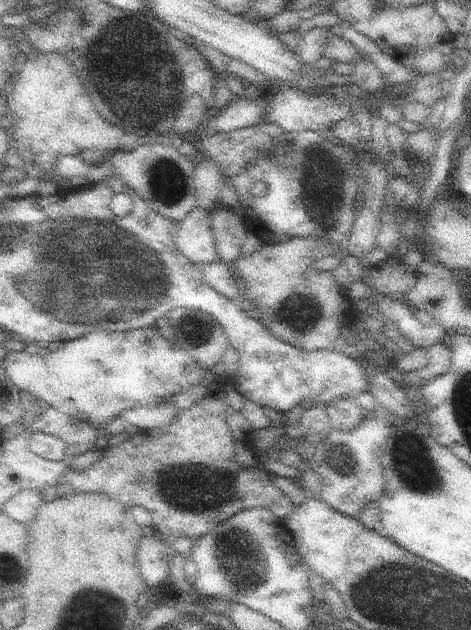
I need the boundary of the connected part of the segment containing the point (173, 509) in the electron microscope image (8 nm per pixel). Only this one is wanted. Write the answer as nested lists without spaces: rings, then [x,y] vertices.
[[[209,392],[202,400],[181,414],[167,426],[135,428],[128,436],[123,436],[104,450],[103,457],[82,472],[68,470],[66,476],[56,486],[60,496],[70,496],[82,492],[107,495],[119,504],[128,508],[144,507],[152,514],[152,527],[169,549],[178,538],[189,537],[196,543],[226,520],[237,516],[240,512],[261,507],[278,516],[280,520],[294,513],[295,502],[281,492],[269,480],[268,471],[264,468],[248,468],[238,463],[235,456],[235,439],[227,424],[230,407],[220,394]]]

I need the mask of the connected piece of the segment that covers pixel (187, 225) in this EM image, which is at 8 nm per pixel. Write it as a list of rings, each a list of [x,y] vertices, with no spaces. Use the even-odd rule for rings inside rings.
[[[195,207],[179,224],[175,242],[182,255],[192,263],[210,265],[221,260],[215,248],[211,217],[204,208]]]

